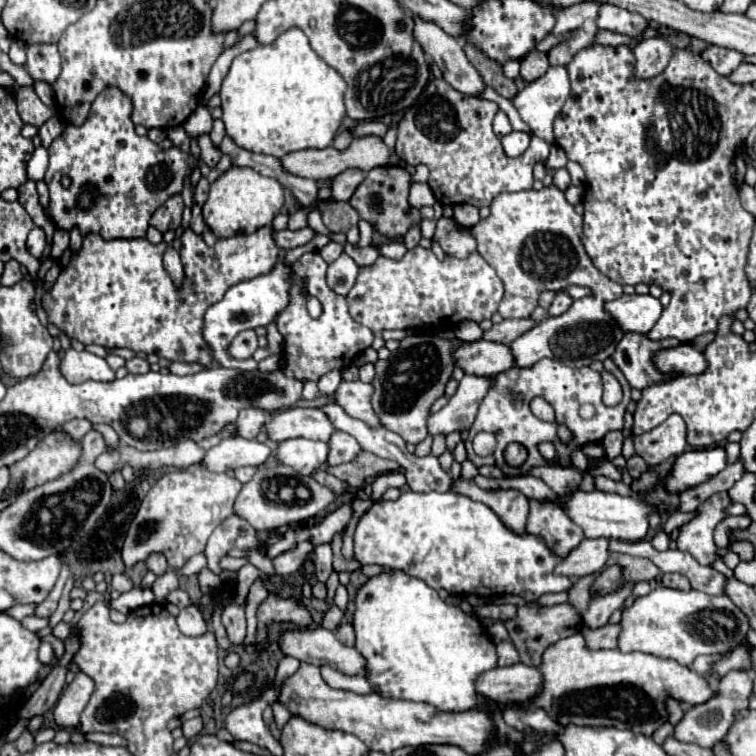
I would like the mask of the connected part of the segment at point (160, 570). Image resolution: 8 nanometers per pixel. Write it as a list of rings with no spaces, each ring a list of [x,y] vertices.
[[[149,555],[149,559],[145,559],[145,565],[157,575],[163,575],[167,571],[167,559],[163,555]]]

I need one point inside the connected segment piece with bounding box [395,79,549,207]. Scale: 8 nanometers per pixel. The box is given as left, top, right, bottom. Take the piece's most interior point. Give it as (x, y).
(450, 132)

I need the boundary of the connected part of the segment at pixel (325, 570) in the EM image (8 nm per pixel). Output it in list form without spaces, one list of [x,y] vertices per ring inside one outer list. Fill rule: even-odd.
[[[317,545],[315,547],[315,577],[325,583],[329,579],[329,575],[333,573],[333,567],[331,567],[331,545]]]

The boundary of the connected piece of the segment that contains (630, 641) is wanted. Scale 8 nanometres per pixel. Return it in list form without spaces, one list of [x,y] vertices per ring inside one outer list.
[[[657,587],[645,597],[637,597],[633,605],[623,609],[621,615],[619,649],[641,651],[661,659],[675,659],[681,665],[691,665],[699,655],[723,653],[745,641],[749,621],[741,609],[725,595],[707,595],[703,591],[677,591]]]

